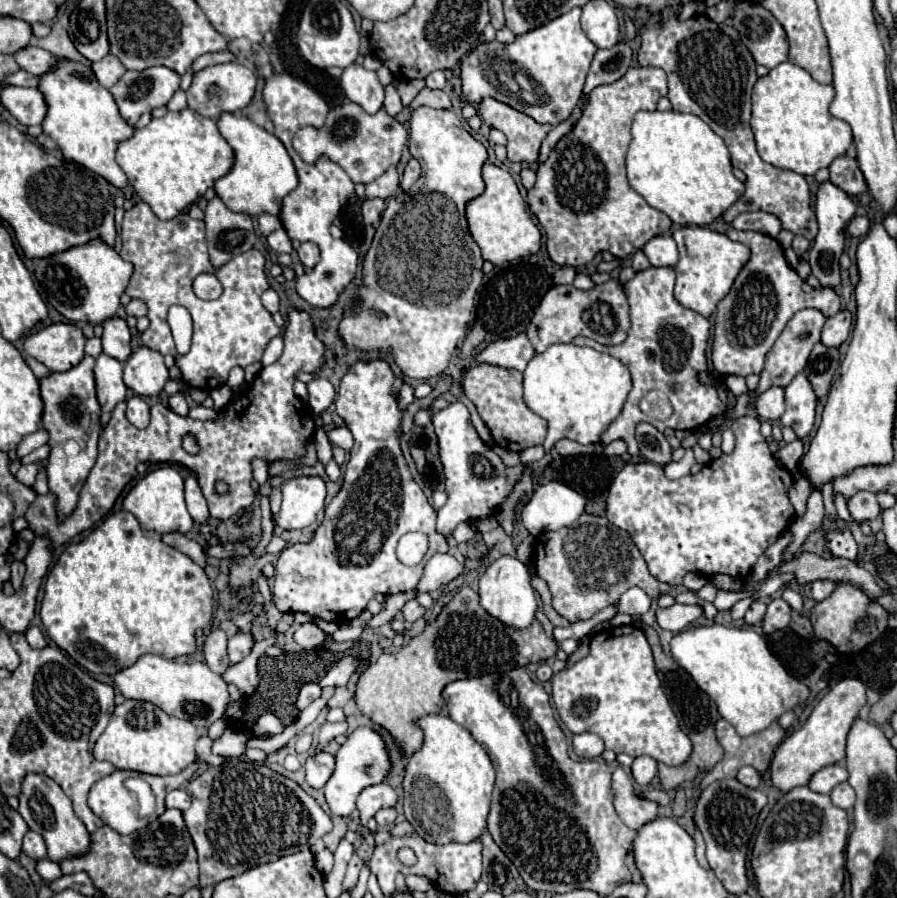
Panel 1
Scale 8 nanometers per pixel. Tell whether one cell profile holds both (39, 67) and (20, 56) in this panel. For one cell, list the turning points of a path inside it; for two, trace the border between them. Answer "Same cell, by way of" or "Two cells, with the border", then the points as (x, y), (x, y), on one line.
Same cell, by way of (30, 63)

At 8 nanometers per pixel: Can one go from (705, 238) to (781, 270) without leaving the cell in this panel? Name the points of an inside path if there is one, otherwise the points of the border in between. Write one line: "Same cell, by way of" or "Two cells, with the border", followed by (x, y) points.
Two cells, with the border (719, 303), (729, 294), (739, 271), (741, 271), (743, 265), (747, 263), (750, 257), (750, 249), (743, 245), (743, 243), (729, 239), (727, 234)

